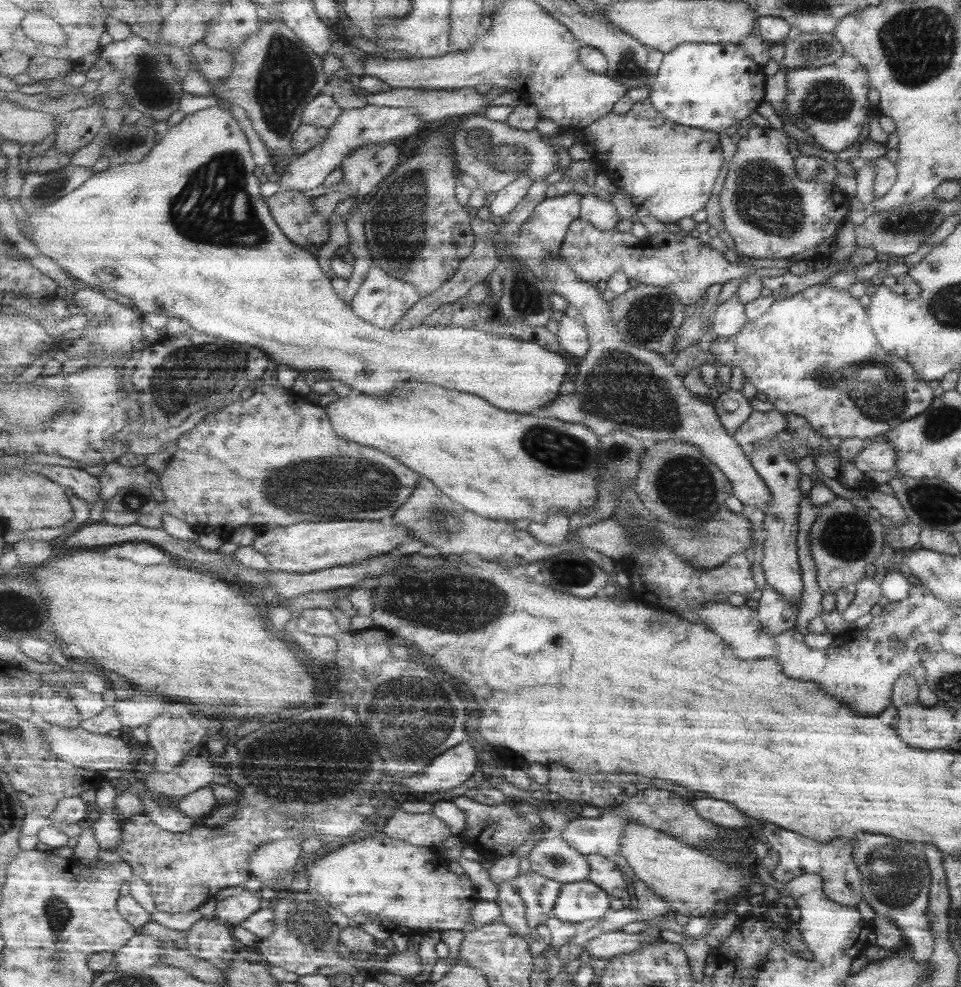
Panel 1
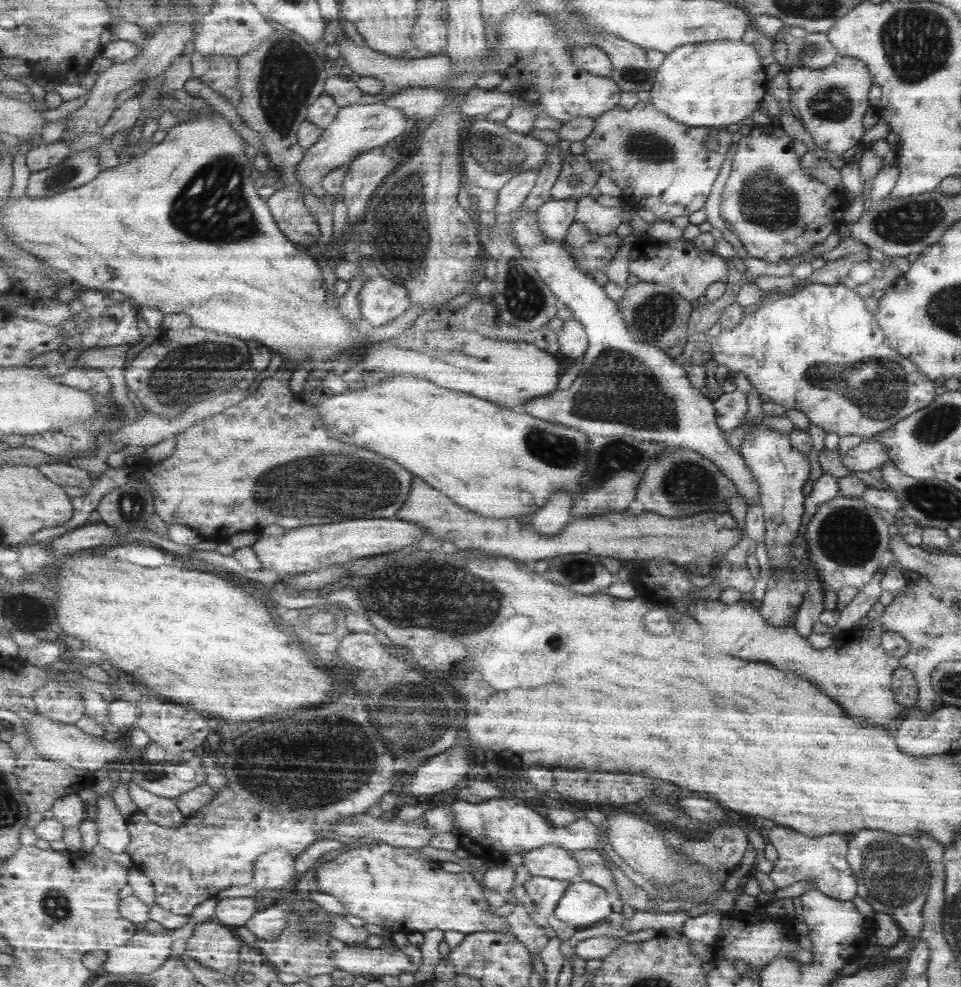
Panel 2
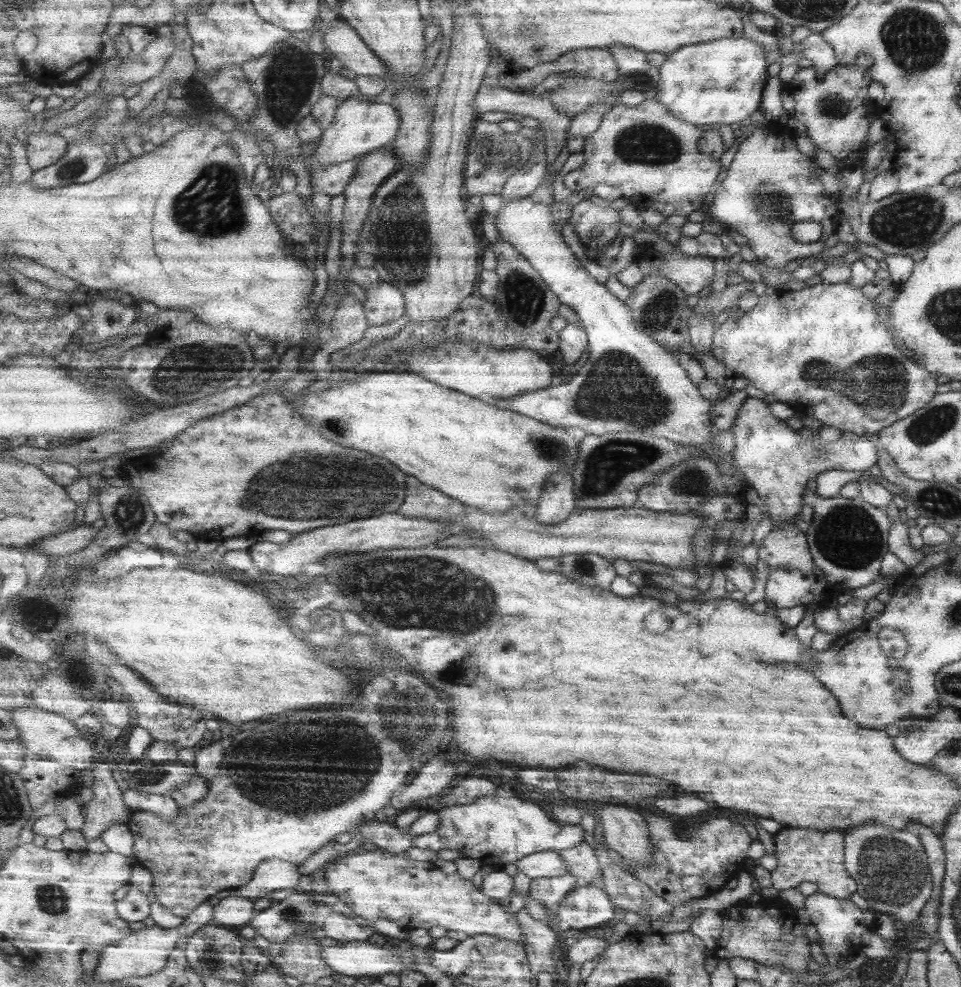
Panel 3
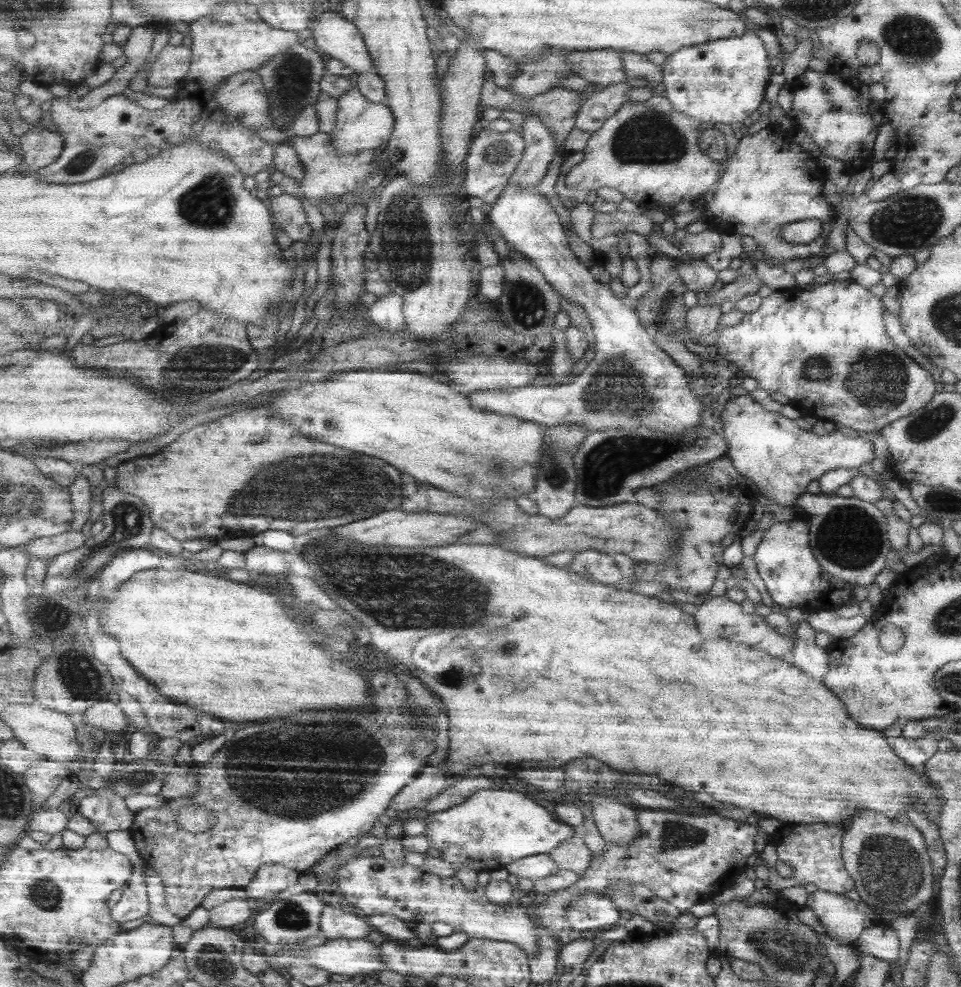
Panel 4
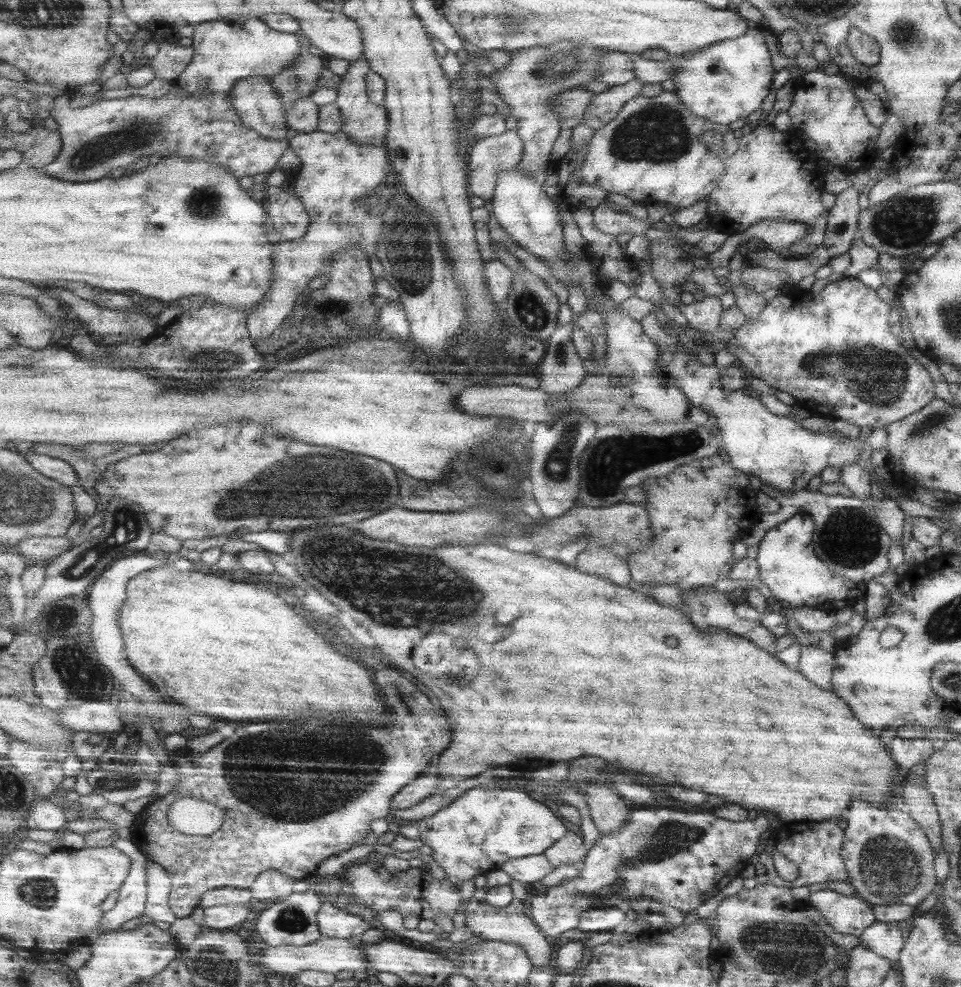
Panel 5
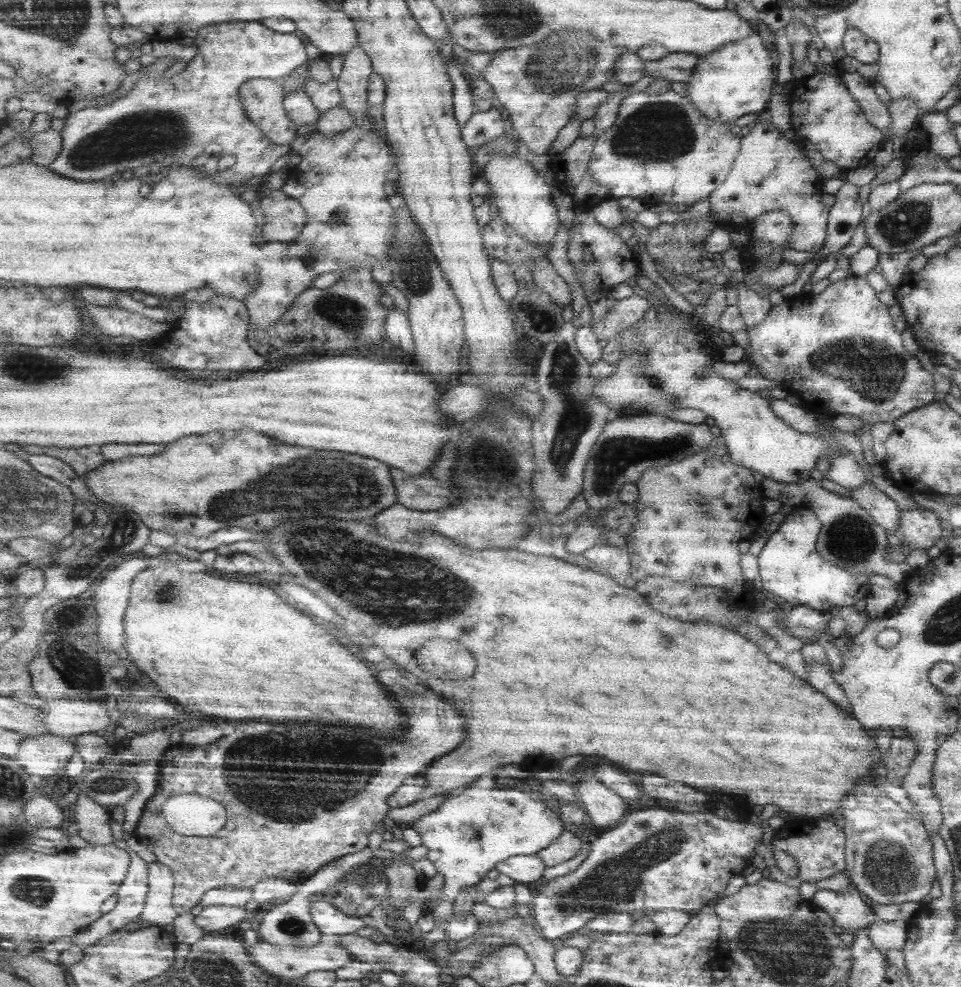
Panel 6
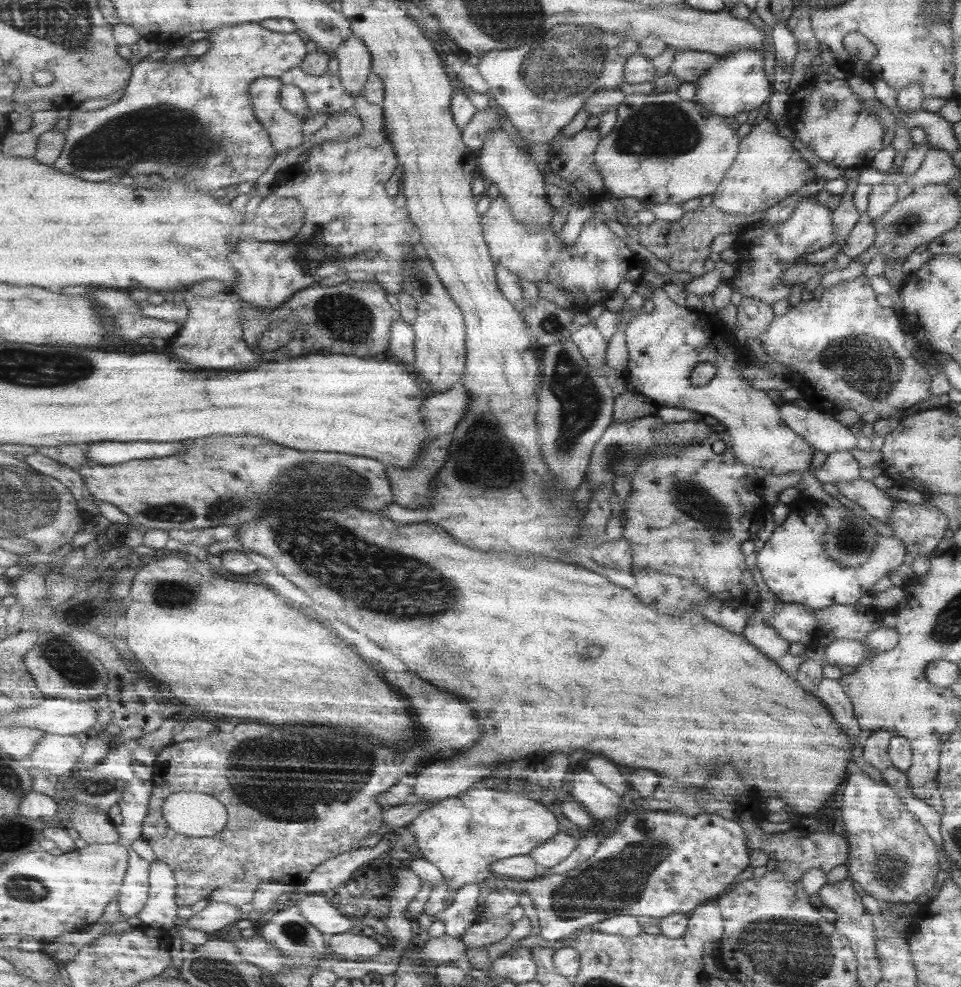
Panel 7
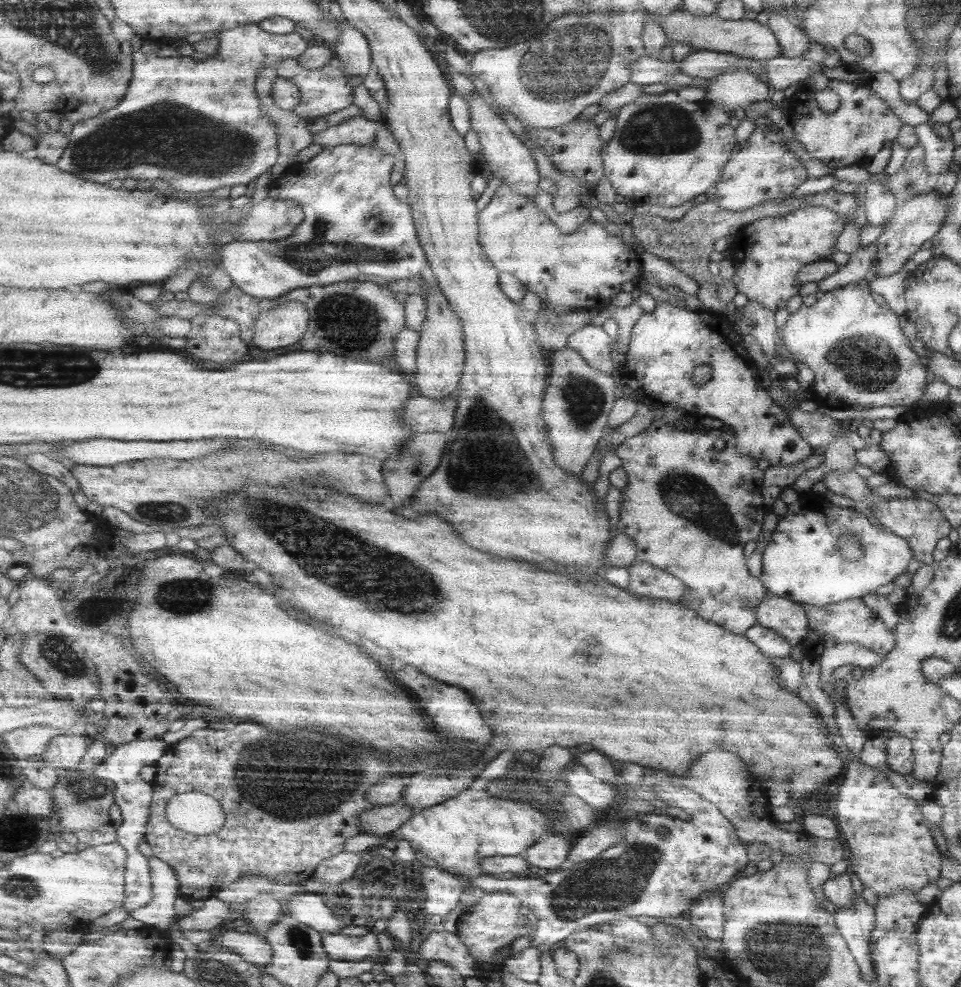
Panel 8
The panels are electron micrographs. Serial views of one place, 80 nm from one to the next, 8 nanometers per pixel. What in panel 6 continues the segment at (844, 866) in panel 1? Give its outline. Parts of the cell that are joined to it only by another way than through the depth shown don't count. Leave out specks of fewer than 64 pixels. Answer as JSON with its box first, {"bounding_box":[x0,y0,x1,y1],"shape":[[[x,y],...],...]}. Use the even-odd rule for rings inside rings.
{"bounding_box":[757,818,844,888],"shape":[[[819,818],[809,832],[791,832],[788,837],[789,839],[773,838],[771,847],[765,846],[761,840],[758,844],[757,854],[766,861],[766,866],[770,871],[769,878],[780,881],[783,884],[793,885],[793,888],[798,888],[799,884],[803,884],[803,882],[817,882],[818,880],[823,880],[823,878],[829,878],[833,874],[844,872],[844,832],[833,822]],[[774,849],[789,852],[789,856],[795,860],[798,866],[798,873],[795,877],[789,877],[779,870],[777,862],[775,862],[775,856],[773,856]]]}

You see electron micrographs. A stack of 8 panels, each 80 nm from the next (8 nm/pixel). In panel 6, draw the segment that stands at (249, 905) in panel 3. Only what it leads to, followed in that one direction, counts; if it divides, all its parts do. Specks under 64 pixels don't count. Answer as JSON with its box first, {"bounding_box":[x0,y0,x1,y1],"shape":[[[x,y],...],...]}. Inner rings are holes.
{"bounding_box":[195,906,253,933],"shape":[[[209,906],[205,907],[201,913],[195,918],[197,926],[201,926],[206,933],[219,932],[225,933],[230,930],[225,928],[236,928],[243,920],[250,920],[249,916],[253,916],[251,912],[245,908],[233,906]]]}

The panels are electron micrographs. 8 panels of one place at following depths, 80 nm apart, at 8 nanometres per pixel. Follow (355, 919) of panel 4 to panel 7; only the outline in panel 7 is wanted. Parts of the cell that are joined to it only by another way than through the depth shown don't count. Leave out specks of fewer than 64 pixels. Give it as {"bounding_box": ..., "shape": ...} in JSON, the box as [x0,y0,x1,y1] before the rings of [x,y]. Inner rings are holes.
{"bounding_box":[295,895,355,936],"shape":[[[303,895],[303,900],[295,903],[305,914],[305,920],[311,920],[311,925],[319,928],[323,934],[331,936],[344,934],[355,928],[355,922],[343,916],[325,896]]]}

